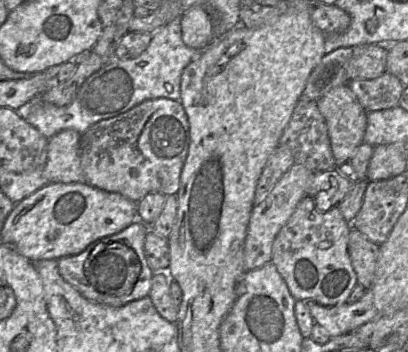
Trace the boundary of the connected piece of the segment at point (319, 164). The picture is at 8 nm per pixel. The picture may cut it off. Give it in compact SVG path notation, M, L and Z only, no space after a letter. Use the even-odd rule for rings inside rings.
M300 97L291 119L280 137L279 145L291 150L296 164L304 165L313 172L337 168L331 149L328 127L316 101Z

